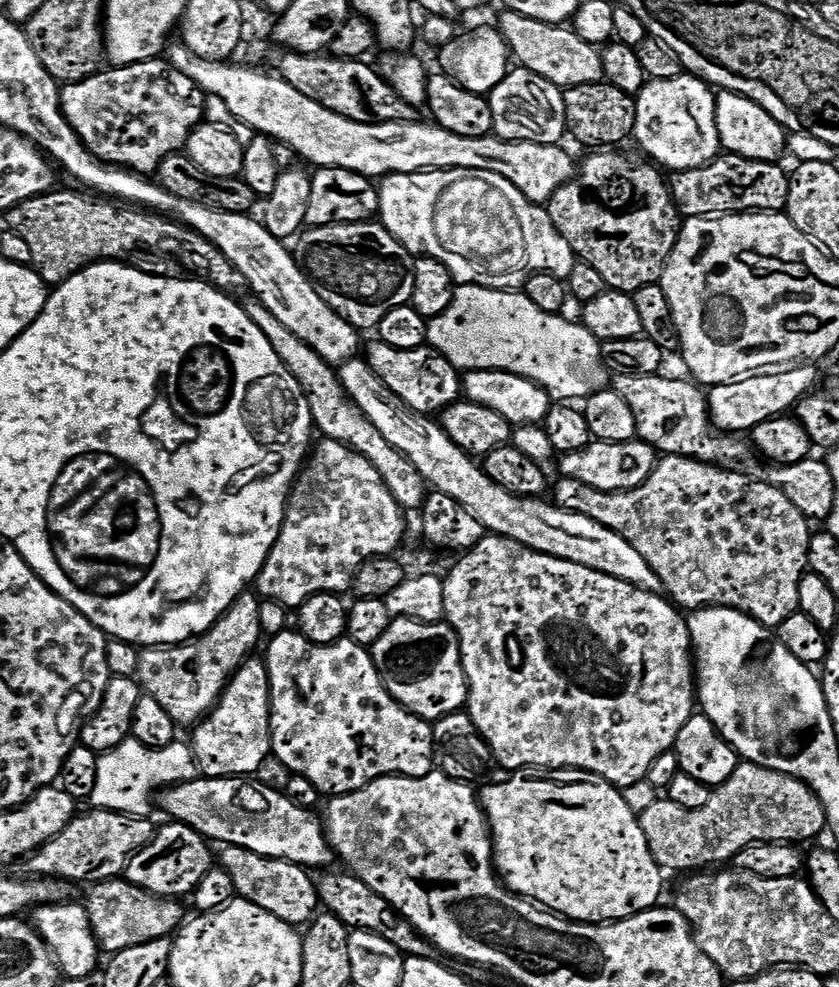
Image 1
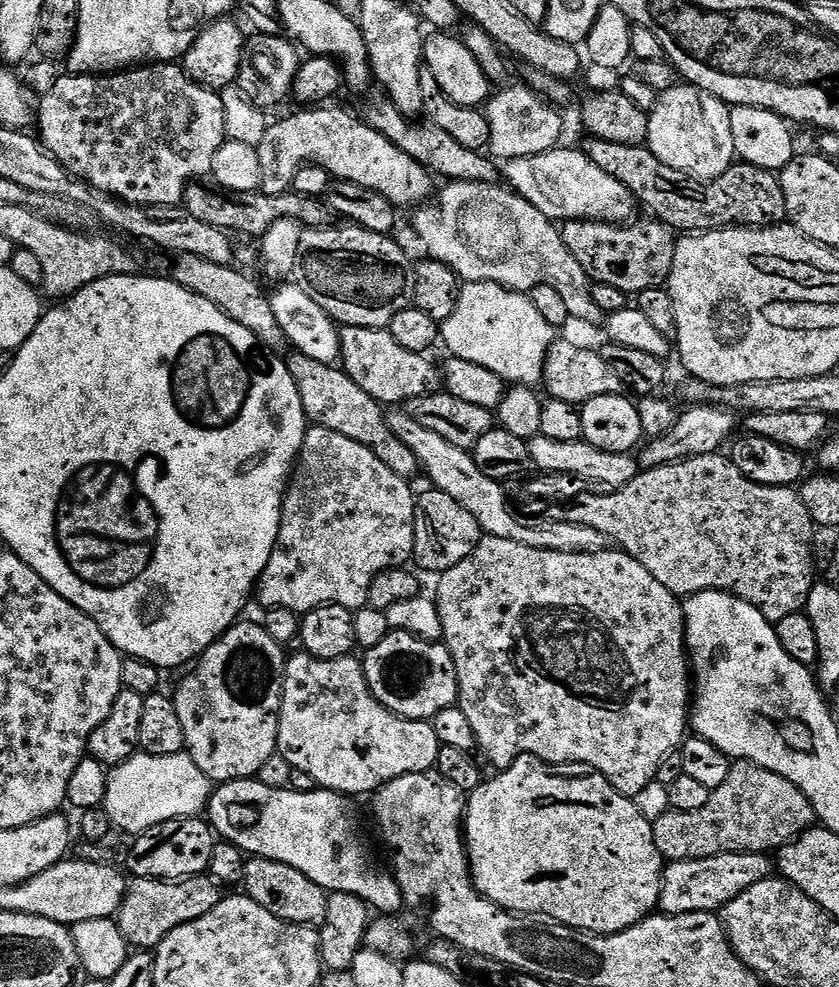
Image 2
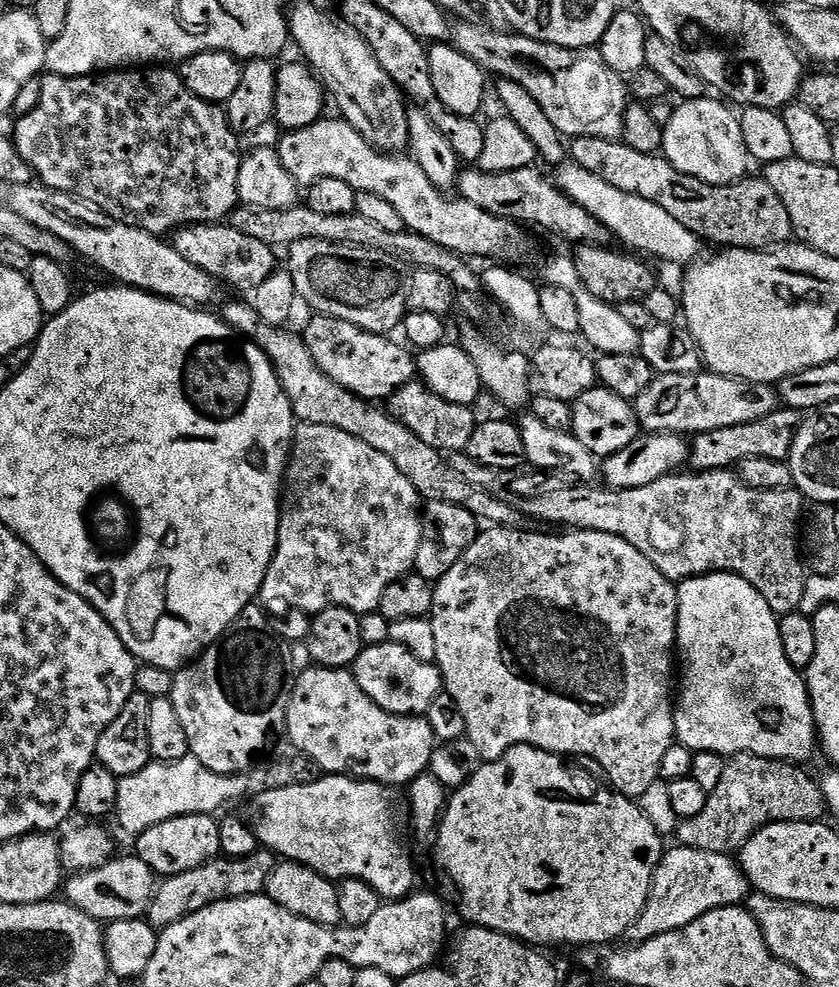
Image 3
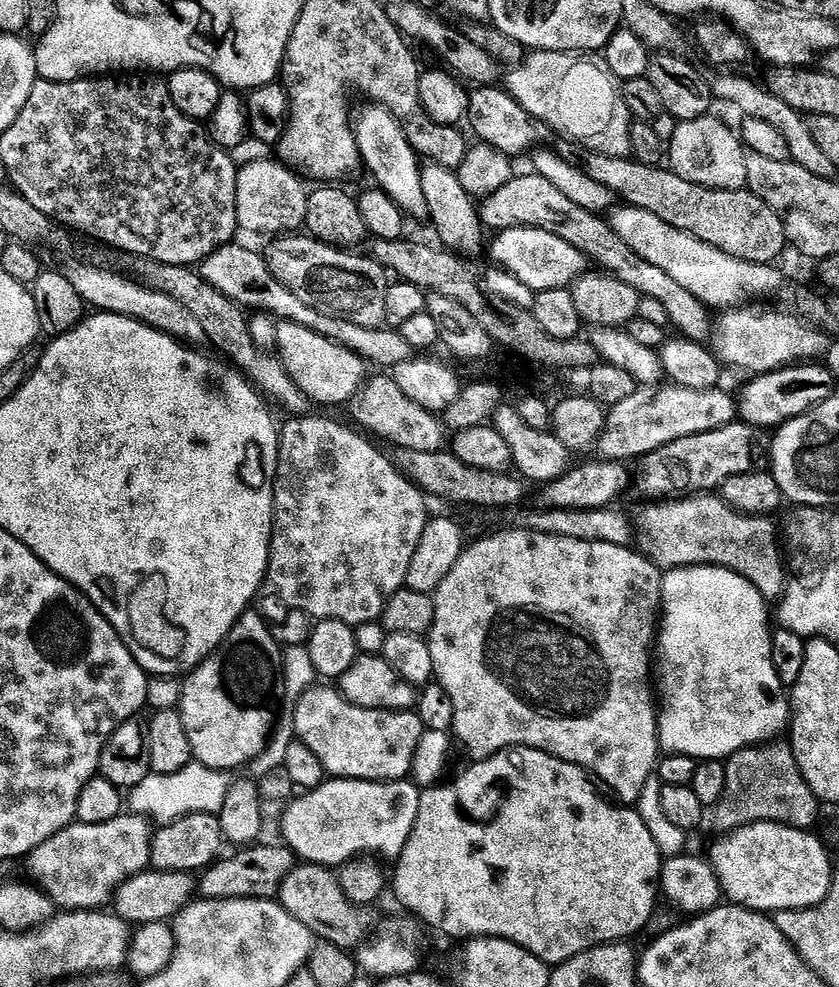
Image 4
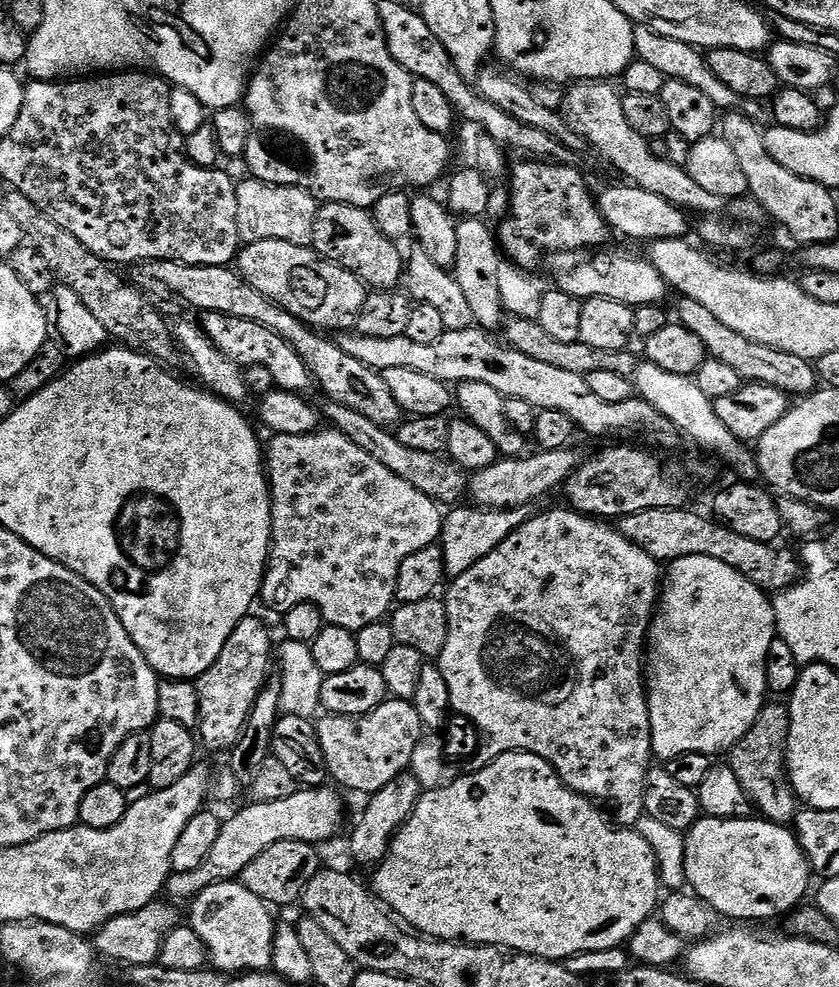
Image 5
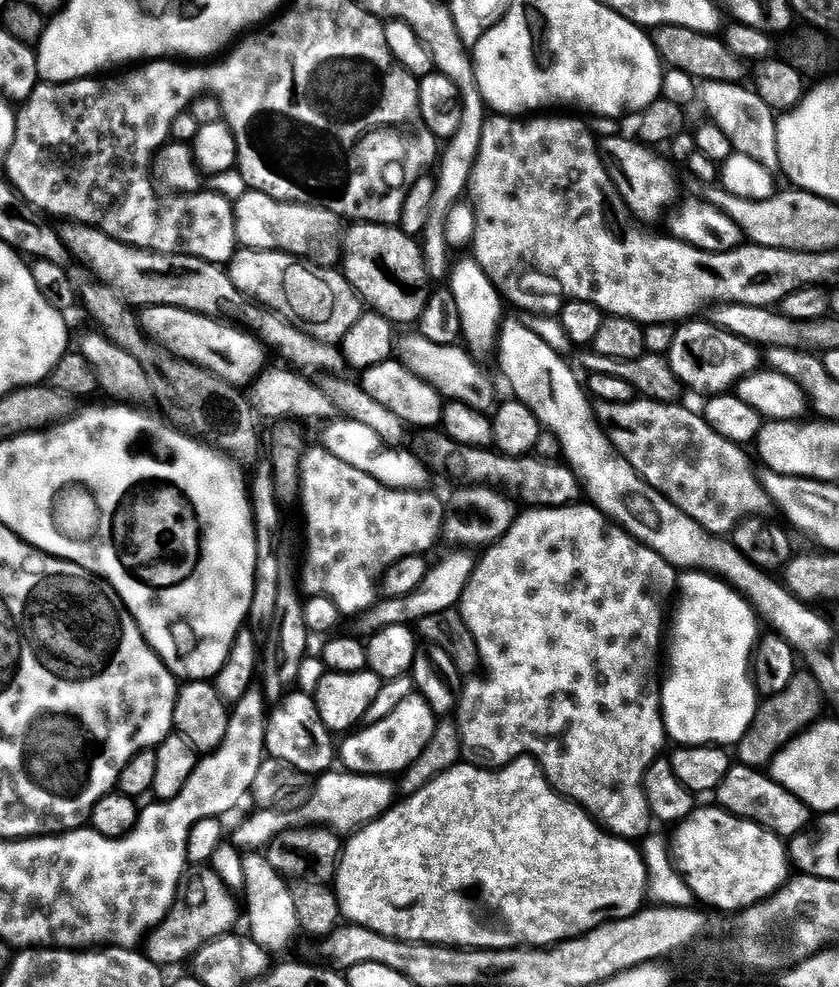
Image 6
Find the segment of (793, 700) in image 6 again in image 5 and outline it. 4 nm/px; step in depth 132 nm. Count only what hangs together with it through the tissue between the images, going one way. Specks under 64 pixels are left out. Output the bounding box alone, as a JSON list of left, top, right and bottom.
[730,703,798,825]

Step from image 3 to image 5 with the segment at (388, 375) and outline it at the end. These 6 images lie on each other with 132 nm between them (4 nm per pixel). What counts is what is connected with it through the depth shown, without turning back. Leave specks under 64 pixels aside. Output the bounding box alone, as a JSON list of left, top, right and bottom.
[202,312,313,394]

